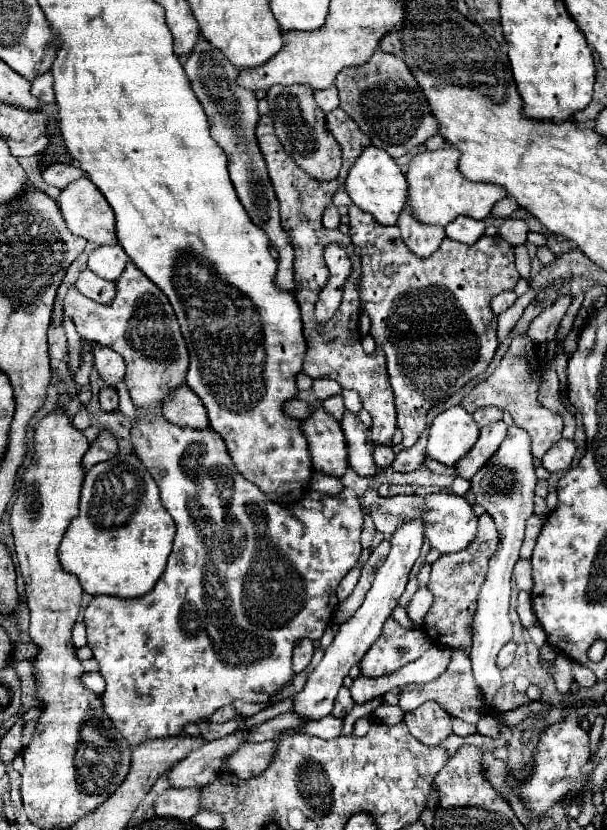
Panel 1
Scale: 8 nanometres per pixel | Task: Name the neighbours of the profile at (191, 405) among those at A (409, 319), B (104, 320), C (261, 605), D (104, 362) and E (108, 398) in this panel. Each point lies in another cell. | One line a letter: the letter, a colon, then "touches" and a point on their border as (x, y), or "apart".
A: apart
B: touches (171, 392)
C: touches (181, 424)
D: apart
E: apart

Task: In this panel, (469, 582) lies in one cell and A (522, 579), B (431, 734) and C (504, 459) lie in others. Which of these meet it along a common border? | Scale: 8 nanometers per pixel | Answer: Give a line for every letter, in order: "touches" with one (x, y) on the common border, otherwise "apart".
A: apart
B: apart
C: touches (484, 578)

